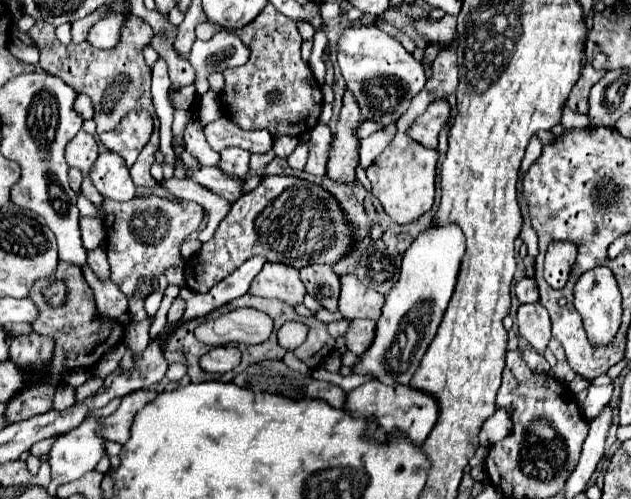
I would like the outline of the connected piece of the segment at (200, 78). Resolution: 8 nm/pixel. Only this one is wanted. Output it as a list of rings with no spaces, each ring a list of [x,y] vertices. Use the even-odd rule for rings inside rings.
[[[219,31],[209,41],[195,41],[189,61],[195,69],[195,87],[199,95],[209,91],[207,77],[215,71],[239,67],[249,61],[249,47],[231,31]]]

